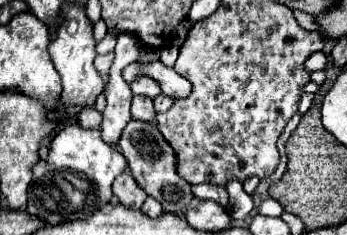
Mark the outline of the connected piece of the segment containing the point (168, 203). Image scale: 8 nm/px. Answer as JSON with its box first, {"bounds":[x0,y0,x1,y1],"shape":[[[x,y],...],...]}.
{"bounds":[120,120,192,212],"shape":[[[132,120],[126,130],[122,132],[120,138],[120,148],[124,158],[128,160],[128,168],[130,174],[134,176],[134,180],[138,182],[138,186],[152,198],[156,198],[162,204],[164,212],[182,212],[190,206],[192,202],[192,192],[190,192],[190,184],[184,182],[178,172],[176,172],[176,156],[172,152],[172,146],[164,140],[164,136],[160,134],[158,126],[152,122],[136,122]]]}

